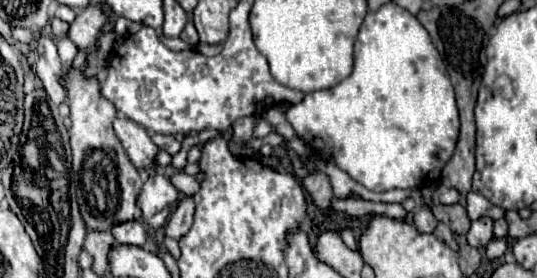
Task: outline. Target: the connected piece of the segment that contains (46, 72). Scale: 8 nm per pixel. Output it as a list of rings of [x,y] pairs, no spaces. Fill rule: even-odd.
[[[41,34],[39,40],[37,40],[37,62],[35,62],[35,70],[37,70],[37,76],[41,78],[43,86],[45,86],[45,92],[49,94],[49,98],[55,102],[55,104],[61,104],[65,102],[65,90],[63,86],[57,82],[59,74],[61,74],[61,62],[59,62],[59,54],[57,54],[57,46],[55,42],[51,40],[51,36],[47,34]]]

